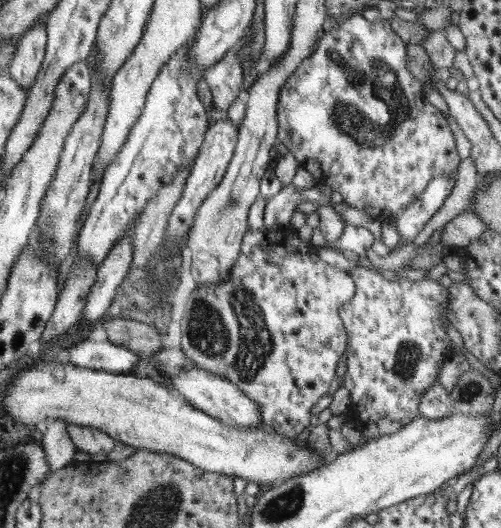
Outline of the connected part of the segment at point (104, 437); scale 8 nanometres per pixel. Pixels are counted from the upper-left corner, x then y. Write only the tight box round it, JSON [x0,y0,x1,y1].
[66,425,115,454]

